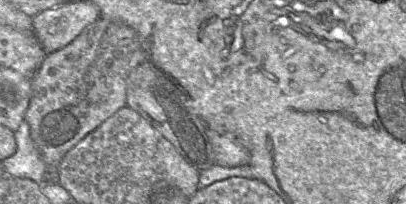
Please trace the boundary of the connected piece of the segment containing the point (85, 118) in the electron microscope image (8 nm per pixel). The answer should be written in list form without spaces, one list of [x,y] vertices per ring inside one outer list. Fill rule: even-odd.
[[[102,17],[87,26],[70,44],[48,53],[32,81],[30,103],[24,118],[30,126],[33,142],[53,173],[47,182],[57,181],[58,166],[70,149],[106,119],[127,106],[127,78],[146,59],[147,54],[140,38],[132,27]]]

